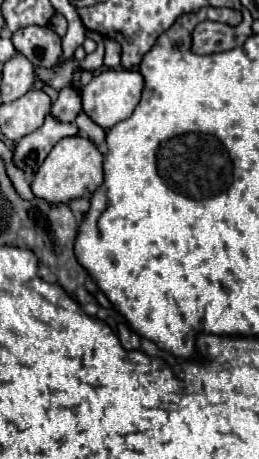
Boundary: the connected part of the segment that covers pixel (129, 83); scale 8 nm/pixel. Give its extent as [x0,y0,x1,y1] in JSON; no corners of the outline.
[82,68,144,128]

